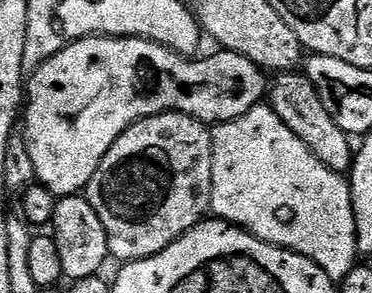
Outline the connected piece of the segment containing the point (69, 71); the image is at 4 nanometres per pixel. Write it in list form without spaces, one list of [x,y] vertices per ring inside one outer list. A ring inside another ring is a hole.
[[[86,36],[82,40],[74,40],[64,50],[60,50],[52,58],[48,58],[29,77],[28,95],[24,100],[24,124],[26,120],[24,139],[28,146],[28,154],[32,154],[32,166],[37,183],[44,184],[47,190],[58,198],[79,195],[88,186],[88,182],[92,182],[92,174],[96,174],[104,154],[108,154],[108,150],[112,150],[116,138],[120,138],[120,134],[124,134],[124,130],[131,128],[136,121],[149,116],[155,116],[161,112],[183,112],[202,121],[207,126],[217,126],[227,124],[229,120],[240,118],[244,114],[248,114],[248,110],[259,107],[268,92],[267,73],[263,69],[257,68],[248,58],[235,52],[218,50],[215,53],[215,56],[210,56],[207,60],[194,60],[198,58],[187,58],[185,55],[172,51],[171,48],[166,48],[163,44],[157,44],[151,40],[141,40],[138,36]]]

